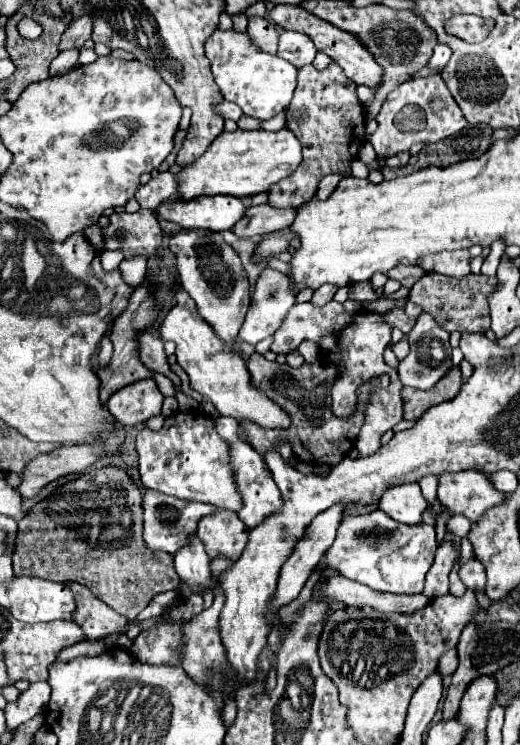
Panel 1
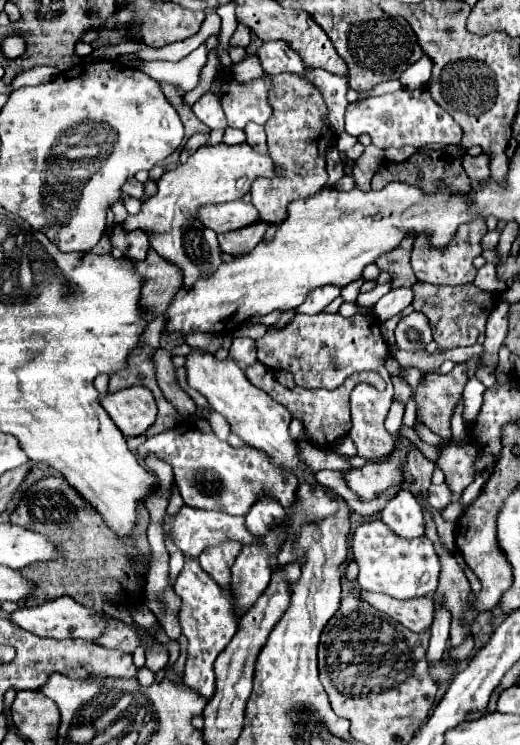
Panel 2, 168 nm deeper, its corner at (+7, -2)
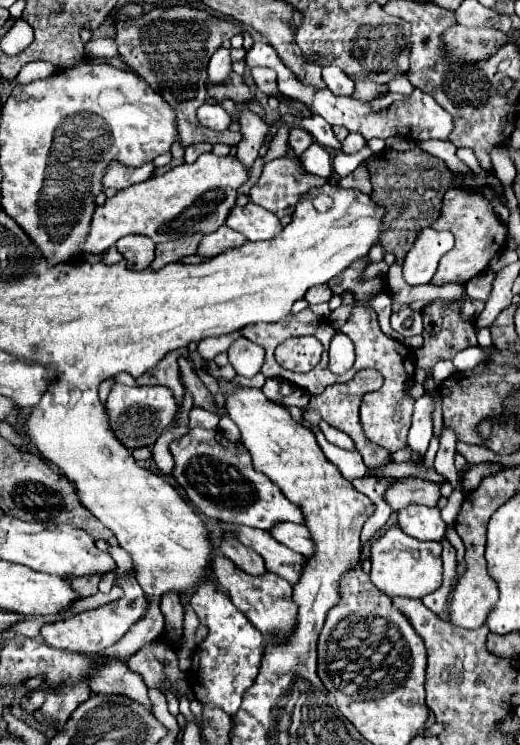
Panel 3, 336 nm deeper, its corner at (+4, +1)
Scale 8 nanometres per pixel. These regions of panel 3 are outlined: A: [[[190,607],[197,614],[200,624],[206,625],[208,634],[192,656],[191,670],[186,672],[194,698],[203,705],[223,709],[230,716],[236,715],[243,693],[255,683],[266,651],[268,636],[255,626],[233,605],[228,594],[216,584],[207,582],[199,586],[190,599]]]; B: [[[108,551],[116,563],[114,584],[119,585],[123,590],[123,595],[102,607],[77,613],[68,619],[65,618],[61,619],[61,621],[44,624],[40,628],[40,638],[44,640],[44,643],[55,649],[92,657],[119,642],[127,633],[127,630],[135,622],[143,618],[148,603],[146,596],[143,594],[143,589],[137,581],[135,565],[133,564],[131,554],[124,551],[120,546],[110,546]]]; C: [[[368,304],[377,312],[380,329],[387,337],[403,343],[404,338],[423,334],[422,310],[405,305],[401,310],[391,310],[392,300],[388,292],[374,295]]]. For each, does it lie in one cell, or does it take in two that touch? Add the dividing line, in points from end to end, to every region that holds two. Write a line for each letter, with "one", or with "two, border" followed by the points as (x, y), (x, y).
A: one
B: one
C: two, border (392, 311), (389, 324), (403, 338)

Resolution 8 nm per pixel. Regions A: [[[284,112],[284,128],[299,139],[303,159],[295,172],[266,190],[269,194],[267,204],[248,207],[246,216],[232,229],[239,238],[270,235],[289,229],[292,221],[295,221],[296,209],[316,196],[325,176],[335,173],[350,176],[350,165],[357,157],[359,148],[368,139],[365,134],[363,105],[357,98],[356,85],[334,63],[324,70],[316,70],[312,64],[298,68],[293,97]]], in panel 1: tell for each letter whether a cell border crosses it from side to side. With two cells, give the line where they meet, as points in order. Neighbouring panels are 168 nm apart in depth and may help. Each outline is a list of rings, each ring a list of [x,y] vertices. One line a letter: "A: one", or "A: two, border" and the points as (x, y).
A: two, border (267, 203), (272, 207), (284, 208), (292, 206), (296, 208)

